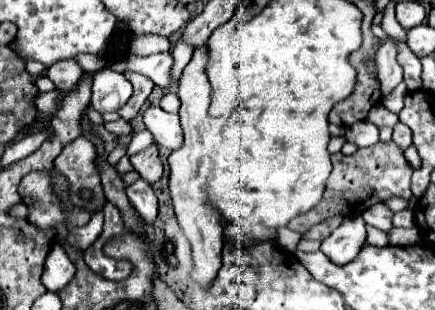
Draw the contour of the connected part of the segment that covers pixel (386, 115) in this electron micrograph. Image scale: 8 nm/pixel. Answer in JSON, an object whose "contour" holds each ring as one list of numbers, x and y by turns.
{"contour":[[383,105,373,106,367,116,367,120,378,128,387,126,393,128,399,121,398,114,389,112]]}

